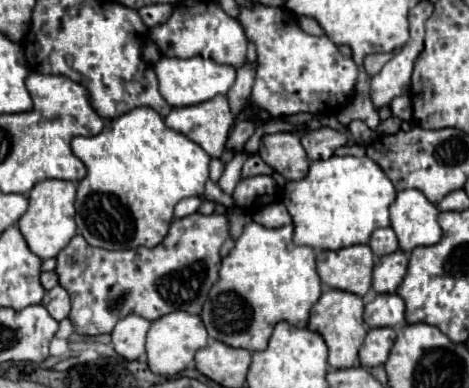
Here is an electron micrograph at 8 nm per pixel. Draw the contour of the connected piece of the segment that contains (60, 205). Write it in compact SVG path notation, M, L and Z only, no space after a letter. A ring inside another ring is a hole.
M43 180L29 192L29 208L19 220L19 230L31 252L43 260L55 258L75 236L75 190L77 184L69 180Z

